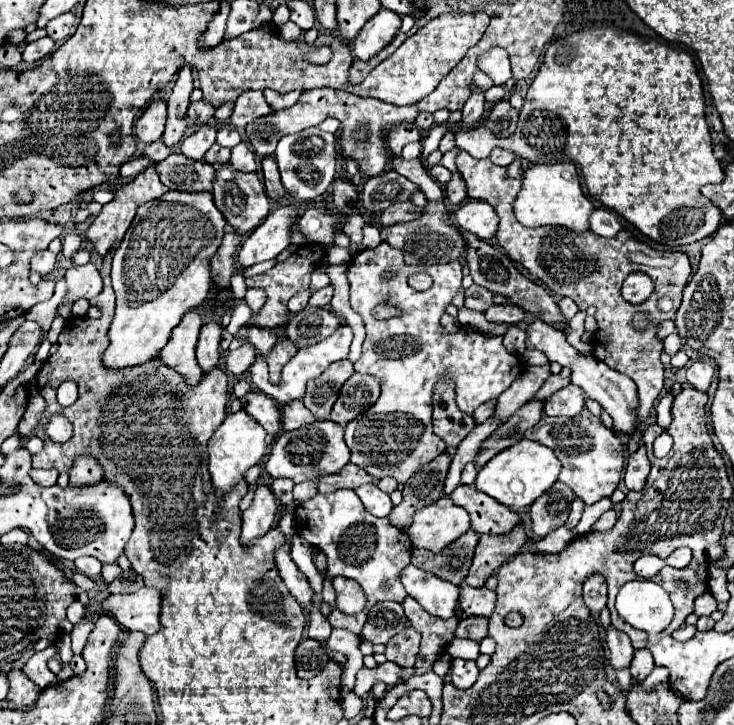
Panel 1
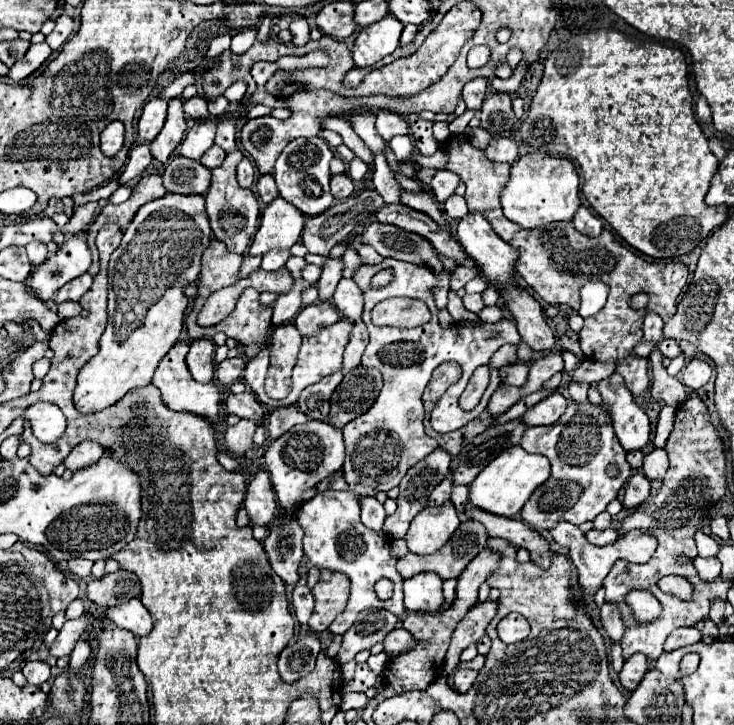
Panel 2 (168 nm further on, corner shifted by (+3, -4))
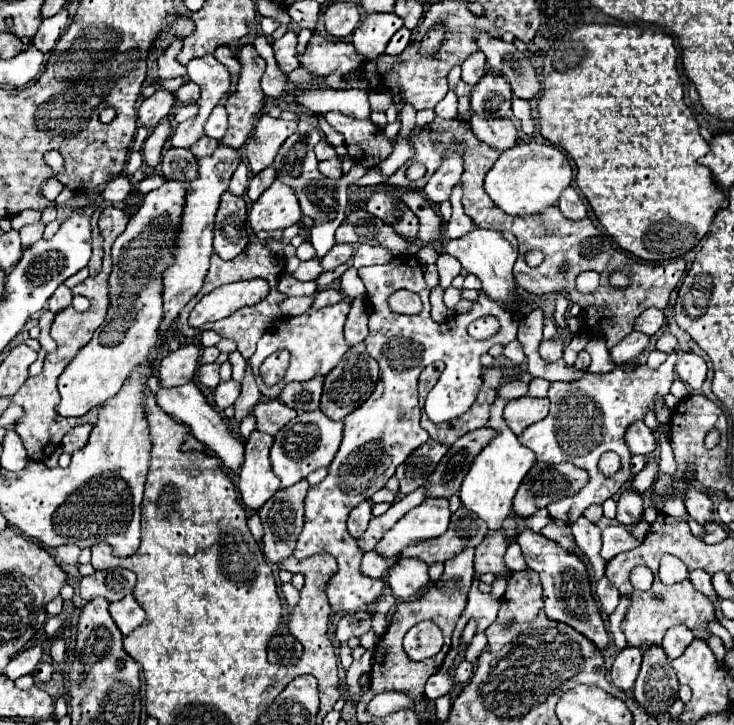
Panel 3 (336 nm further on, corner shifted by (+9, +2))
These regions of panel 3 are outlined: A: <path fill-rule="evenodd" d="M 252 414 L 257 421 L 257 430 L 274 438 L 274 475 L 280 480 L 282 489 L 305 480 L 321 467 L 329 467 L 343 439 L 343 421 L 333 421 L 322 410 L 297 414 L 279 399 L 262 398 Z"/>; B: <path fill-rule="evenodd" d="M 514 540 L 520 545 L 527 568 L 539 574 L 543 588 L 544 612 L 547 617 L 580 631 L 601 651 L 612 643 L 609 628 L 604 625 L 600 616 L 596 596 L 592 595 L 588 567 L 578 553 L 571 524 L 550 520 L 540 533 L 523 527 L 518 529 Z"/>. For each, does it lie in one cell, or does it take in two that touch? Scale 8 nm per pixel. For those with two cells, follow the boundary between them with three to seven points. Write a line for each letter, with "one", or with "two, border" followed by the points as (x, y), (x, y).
A: two, border (297, 416), (294, 416), (273, 436)
B: two, border (540, 533), (554, 540), (567, 551), (577, 553)

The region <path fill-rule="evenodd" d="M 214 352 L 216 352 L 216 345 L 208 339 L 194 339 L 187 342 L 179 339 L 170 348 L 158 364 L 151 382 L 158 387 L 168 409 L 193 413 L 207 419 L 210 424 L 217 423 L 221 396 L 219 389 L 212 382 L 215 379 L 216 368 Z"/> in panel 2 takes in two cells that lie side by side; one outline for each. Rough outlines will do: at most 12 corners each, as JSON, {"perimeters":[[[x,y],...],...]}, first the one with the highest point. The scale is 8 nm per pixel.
{"perimeters":[[[179,339],[158,364],[151,384],[171,411],[214,425],[219,389],[192,379],[189,344]],[[190,340],[186,366],[194,381],[215,379],[212,340]]]}

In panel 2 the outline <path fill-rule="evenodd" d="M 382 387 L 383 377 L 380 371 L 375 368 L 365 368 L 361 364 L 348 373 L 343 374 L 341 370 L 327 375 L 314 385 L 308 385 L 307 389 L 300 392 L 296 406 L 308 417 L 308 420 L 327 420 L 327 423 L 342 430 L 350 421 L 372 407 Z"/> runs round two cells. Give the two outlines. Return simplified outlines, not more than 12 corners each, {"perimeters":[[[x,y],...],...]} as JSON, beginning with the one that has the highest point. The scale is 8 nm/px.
{"perimeters":[[[361,364],[332,392],[327,423],[342,430],[372,407],[383,377]],[[341,371],[308,385],[297,408],[308,420],[327,420]]]}

